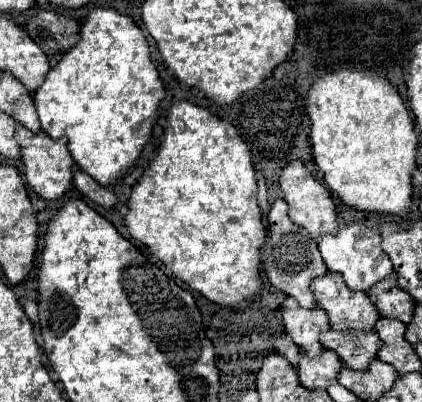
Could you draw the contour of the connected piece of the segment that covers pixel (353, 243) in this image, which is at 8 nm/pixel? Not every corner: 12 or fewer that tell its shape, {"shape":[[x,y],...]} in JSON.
{"shape":[[362,222],[320,236],[328,270],[368,292],[392,272],[380,234]]}

